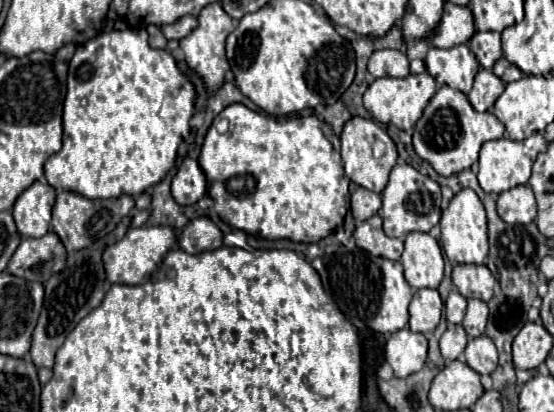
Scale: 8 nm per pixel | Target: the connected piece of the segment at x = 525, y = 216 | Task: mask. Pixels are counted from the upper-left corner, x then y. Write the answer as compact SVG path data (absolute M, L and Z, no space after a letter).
M527 185L513 187L499 195L497 199L497 213L505 223L521 223L527 225L537 215L537 201L533 191Z

